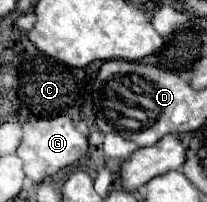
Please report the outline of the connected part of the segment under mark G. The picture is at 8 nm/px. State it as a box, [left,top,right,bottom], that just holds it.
[16,116,88,184]

